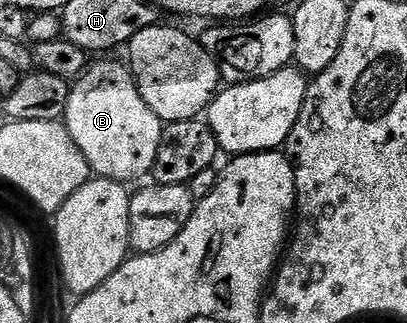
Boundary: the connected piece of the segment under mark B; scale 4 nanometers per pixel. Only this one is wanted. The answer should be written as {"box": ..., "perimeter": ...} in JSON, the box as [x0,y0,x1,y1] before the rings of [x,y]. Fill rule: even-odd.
{"box":[62,62,165,181],"perimeter":[[[93,62],[88,70],[71,84],[70,101],[66,105],[66,113],[62,120],[67,127],[70,137],[74,137],[74,145],[82,149],[89,168],[99,178],[129,181],[147,176],[152,170],[154,161],[160,152],[160,142],[164,136],[165,124],[142,101],[142,93],[138,93],[136,81],[131,70],[120,63]]]}

